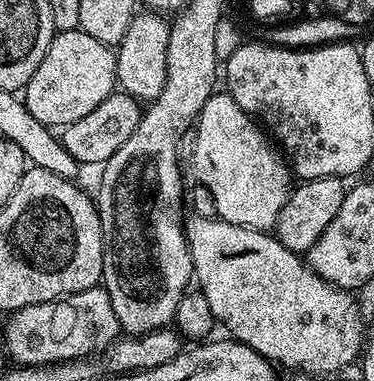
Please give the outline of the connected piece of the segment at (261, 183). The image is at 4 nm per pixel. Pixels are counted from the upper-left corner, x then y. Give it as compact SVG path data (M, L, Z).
M216 93L205 101L193 135L194 131L191 163L199 178L196 180L213 193L218 218L233 225L270 232L293 190L293 172L268 132L226 93Z

